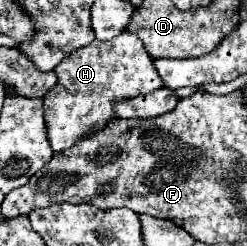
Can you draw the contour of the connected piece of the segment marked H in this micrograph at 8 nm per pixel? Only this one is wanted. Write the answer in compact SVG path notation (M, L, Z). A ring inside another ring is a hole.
M128 31L108 41L94 39L90 45L64 57L54 71L58 85L44 95L44 119L54 153L70 149L82 135L114 119L114 99L128 99L162 87L152 57L146 53L142 41Z

